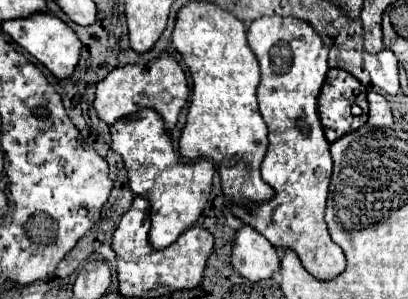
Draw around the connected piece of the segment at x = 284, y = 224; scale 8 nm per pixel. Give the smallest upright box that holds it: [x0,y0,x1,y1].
[230,16,346,280]

